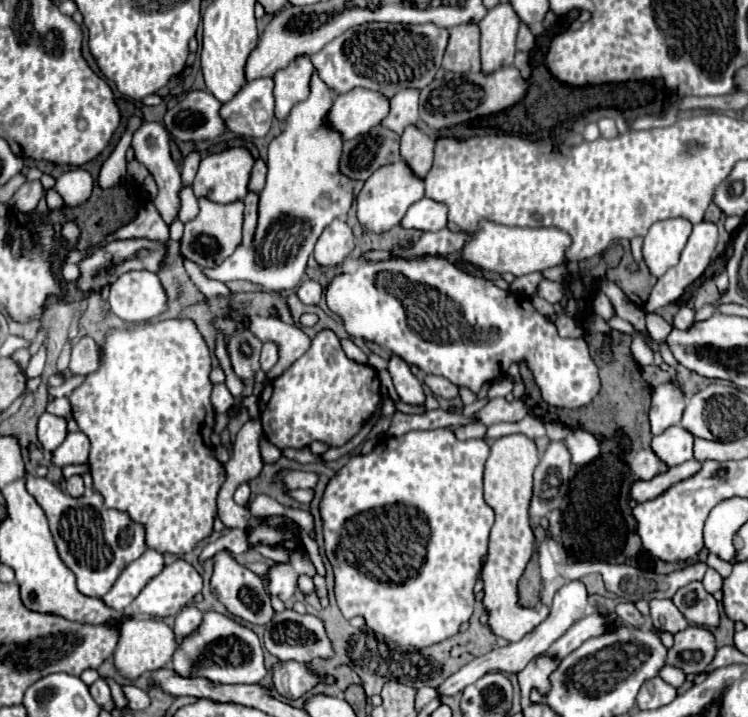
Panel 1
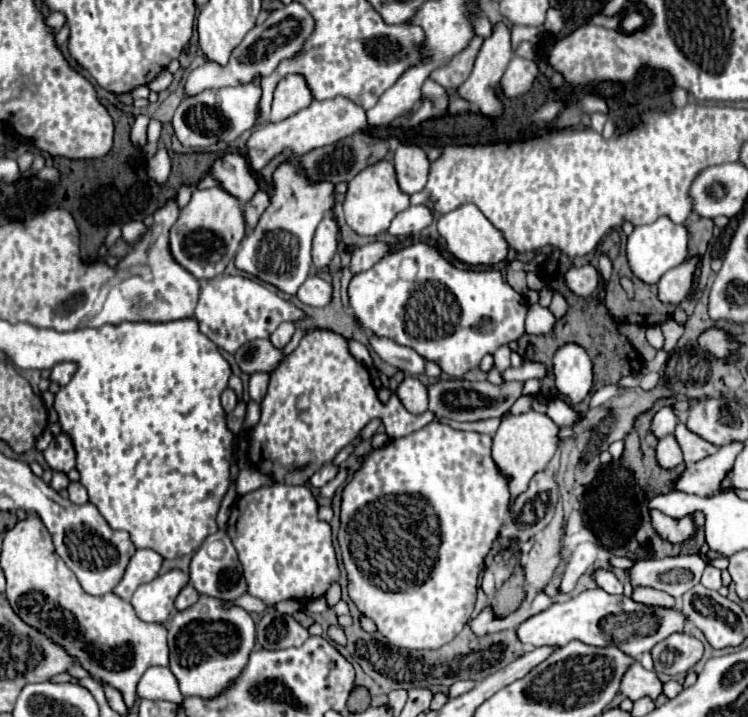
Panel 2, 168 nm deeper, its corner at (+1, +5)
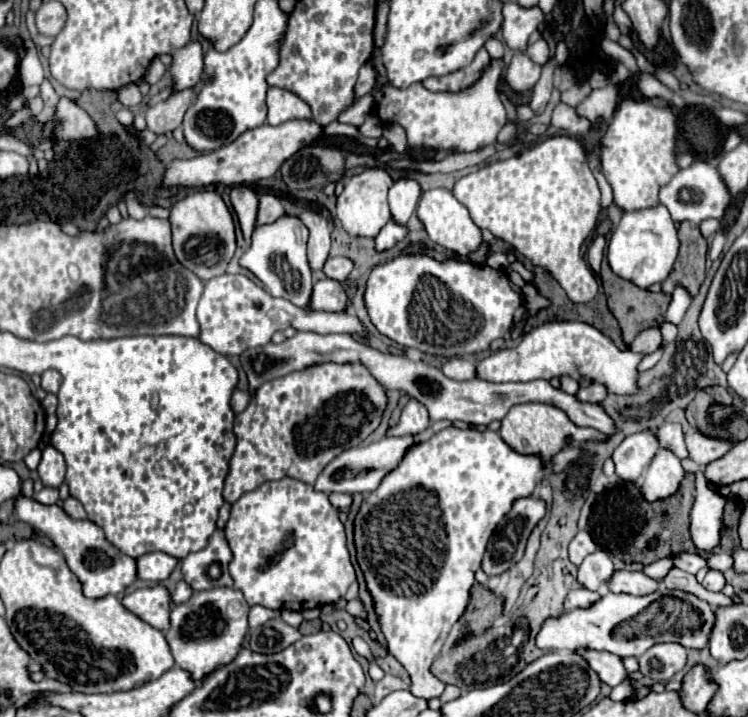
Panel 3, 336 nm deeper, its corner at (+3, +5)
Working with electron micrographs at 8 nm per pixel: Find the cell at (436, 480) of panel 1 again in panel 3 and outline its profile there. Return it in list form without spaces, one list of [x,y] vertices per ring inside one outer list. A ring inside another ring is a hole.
[[[447,427],[435,433],[429,441],[413,445],[399,467],[387,473],[379,489],[363,501],[355,519],[357,561],[365,573],[367,589],[375,599],[389,653],[411,675],[413,695],[433,699],[439,697],[445,689],[445,685],[429,671],[429,667],[469,603],[469,591],[475,583],[475,571],[481,565],[487,541],[499,521],[507,515],[507,511],[511,511],[515,499],[523,499],[533,493],[539,479],[547,477],[549,473],[561,473],[575,459],[579,459],[581,453],[581,443],[565,439],[563,449],[557,451],[545,465],[539,455],[521,455],[513,451],[495,431],[481,433]]]

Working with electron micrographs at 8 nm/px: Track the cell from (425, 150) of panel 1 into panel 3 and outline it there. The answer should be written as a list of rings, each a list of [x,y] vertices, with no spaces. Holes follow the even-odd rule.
[[[401,177],[395,181],[395,185],[389,189],[389,207],[391,207],[391,219],[399,225],[407,225],[411,219],[417,201],[421,197],[421,189],[415,179]]]

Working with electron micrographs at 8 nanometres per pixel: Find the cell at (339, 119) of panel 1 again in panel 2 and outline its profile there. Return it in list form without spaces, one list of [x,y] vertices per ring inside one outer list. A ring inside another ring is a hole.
[[[313,99],[309,107],[301,109],[297,115],[291,115],[289,119],[281,123],[267,123],[261,125],[247,141],[247,155],[253,171],[261,171],[269,159],[273,159],[281,151],[289,151],[295,155],[305,155],[317,147],[331,145],[335,141],[341,141],[355,131],[367,129],[367,117],[365,109],[357,107],[357,103],[349,103],[349,99],[327,99],[327,101],[317,101]]]

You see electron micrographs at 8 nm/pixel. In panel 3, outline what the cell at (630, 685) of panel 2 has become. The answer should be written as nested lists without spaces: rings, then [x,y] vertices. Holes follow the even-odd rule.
[[[575,651],[575,653],[587,659],[589,667],[599,675],[599,679],[611,687],[619,685],[627,677],[621,657],[613,653],[607,653],[607,651]]]

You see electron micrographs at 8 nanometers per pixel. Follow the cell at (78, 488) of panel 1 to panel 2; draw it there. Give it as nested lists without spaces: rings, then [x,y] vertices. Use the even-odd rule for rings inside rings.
[[[79,481],[69,483],[67,491],[69,491],[69,499],[71,499],[73,503],[77,503],[77,505],[81,505],[81,503],[87,503],[87,501],[89,501],[89,499],[87,499],[87,491],[85,491],[85,487],[81,487],[81,483],[79,483]]]

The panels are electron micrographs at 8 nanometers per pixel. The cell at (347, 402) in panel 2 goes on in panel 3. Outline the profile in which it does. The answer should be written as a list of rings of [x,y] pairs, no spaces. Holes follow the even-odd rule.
[[[325,363],[309,367],[307,371],[295,371],[283,379],[263,383],[251,397],[249,407],[235,417],[237,447],[229,463],[229,475],[223,487],[223,499],[235,503],[243,493],[257,489],[265,481],[293,477],[313,485],[323,467],[343,453],[345,449],[361,445],[381,423],[387,407],[387,395],[383,385],[363,365],[335,365]]]

